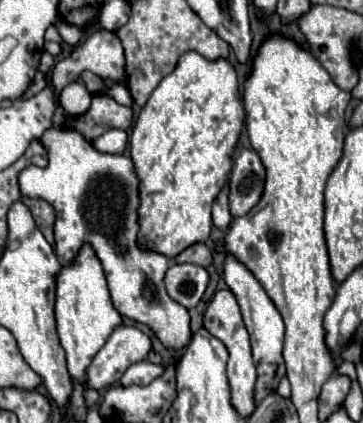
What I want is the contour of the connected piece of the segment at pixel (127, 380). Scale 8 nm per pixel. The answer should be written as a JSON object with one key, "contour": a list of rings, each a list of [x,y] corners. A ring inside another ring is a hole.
{"contour":[[[136,362],[124,372],[120,384],[122,386],[132,386],[132,384],[146,386],[162,374],[164,374],[164,366],[158,366],[158,364],[152,364],[152,362]]]}

